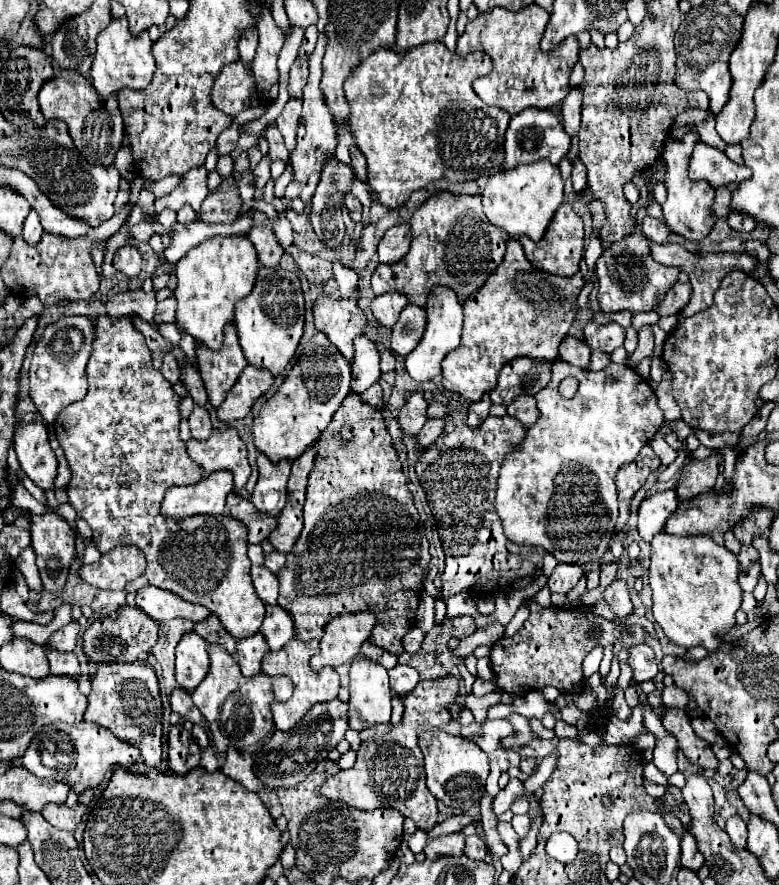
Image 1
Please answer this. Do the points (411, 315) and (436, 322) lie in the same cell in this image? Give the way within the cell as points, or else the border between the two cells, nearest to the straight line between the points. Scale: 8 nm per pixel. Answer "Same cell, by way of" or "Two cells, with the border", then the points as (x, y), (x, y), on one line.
Two cells, with the border (403, 359), (417, 347), (425, 332), (426, 311), (424, 307)

